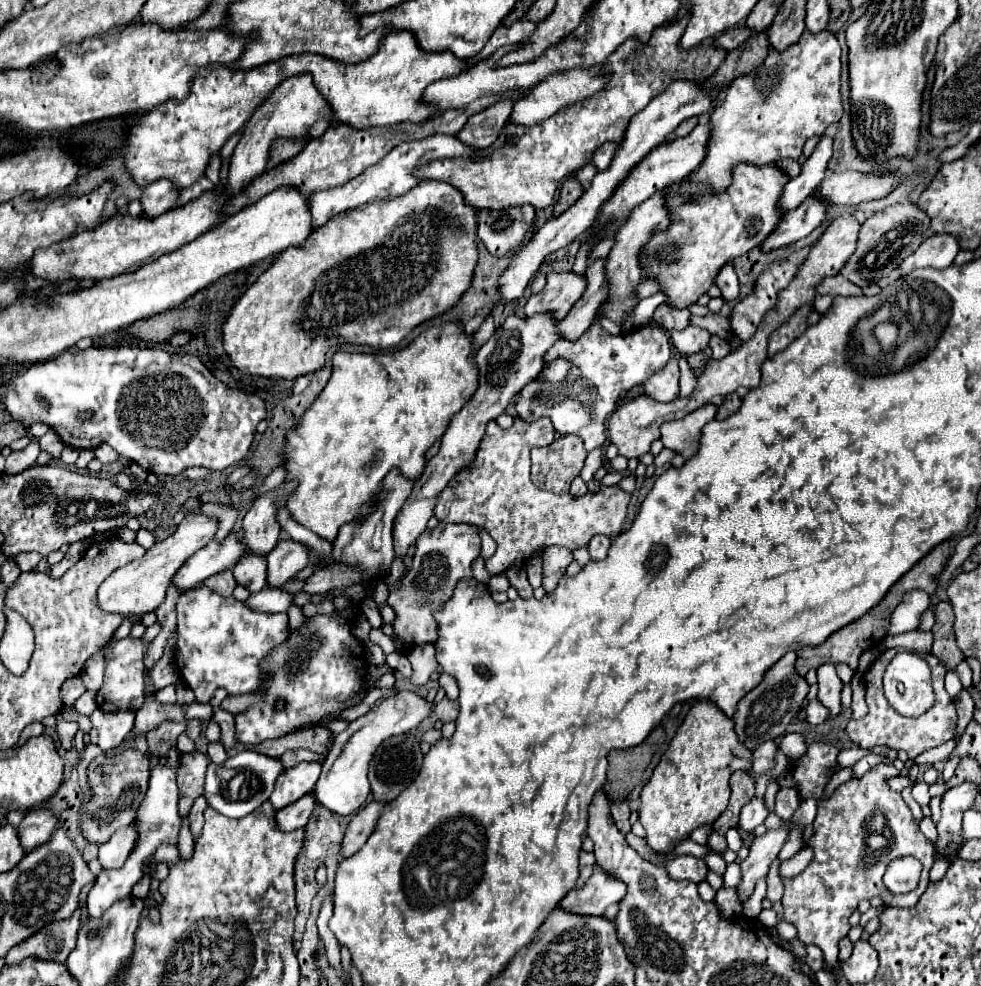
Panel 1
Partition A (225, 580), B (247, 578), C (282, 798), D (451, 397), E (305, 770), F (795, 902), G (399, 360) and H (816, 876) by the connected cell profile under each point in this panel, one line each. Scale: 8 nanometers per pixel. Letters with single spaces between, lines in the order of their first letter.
A
B
C E
D G
F H

